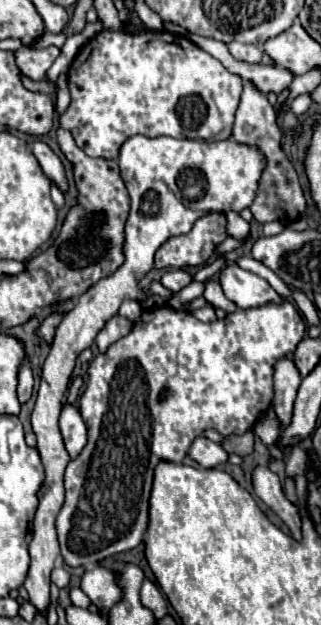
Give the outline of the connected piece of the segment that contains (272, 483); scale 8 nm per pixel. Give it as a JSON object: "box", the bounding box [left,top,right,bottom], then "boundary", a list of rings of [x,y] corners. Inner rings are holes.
{"box":[252,467,302,541],"boundary":[[[256,467],[252,479],[254,479],[254,491],[258,493],[258,497],[288,525],[290,535],[296,541],[302,541],[302,521],[300,521],[298,505],[284,495],[278,477],[266,467]]]}

